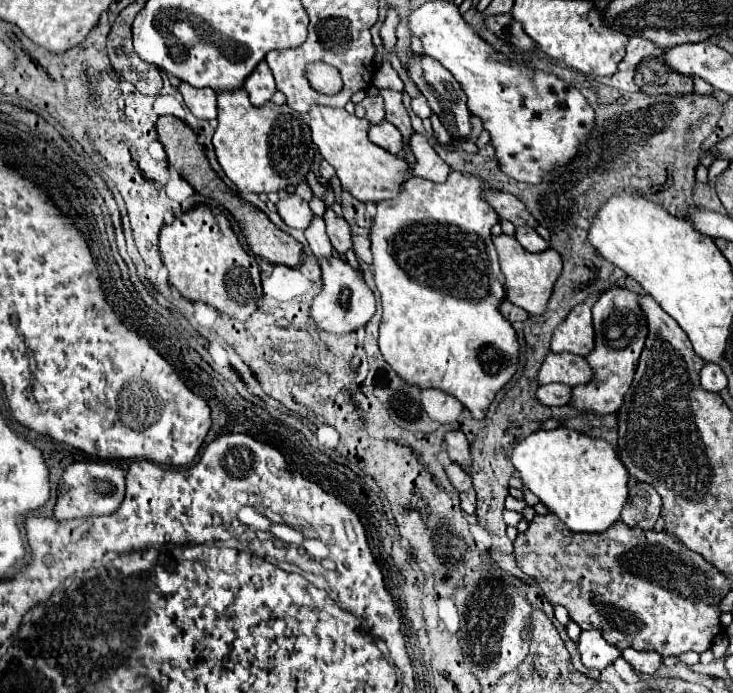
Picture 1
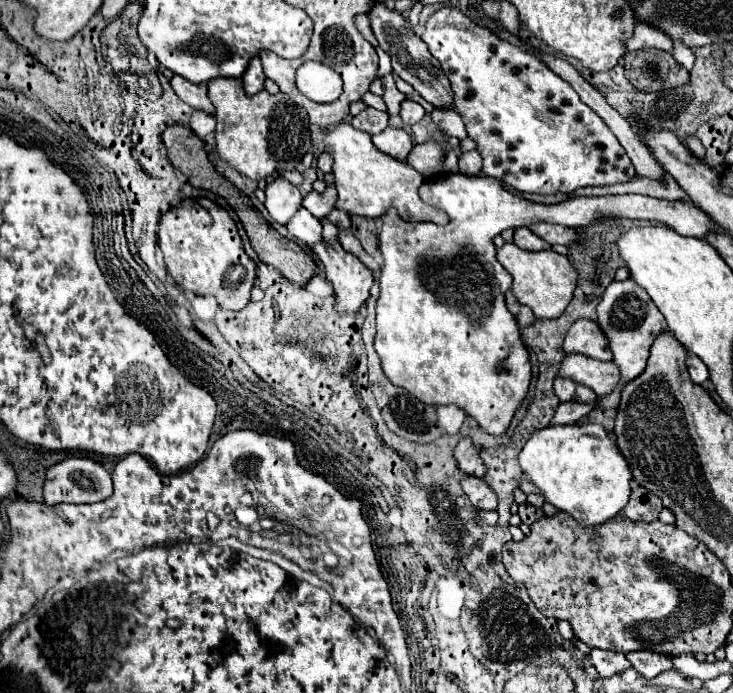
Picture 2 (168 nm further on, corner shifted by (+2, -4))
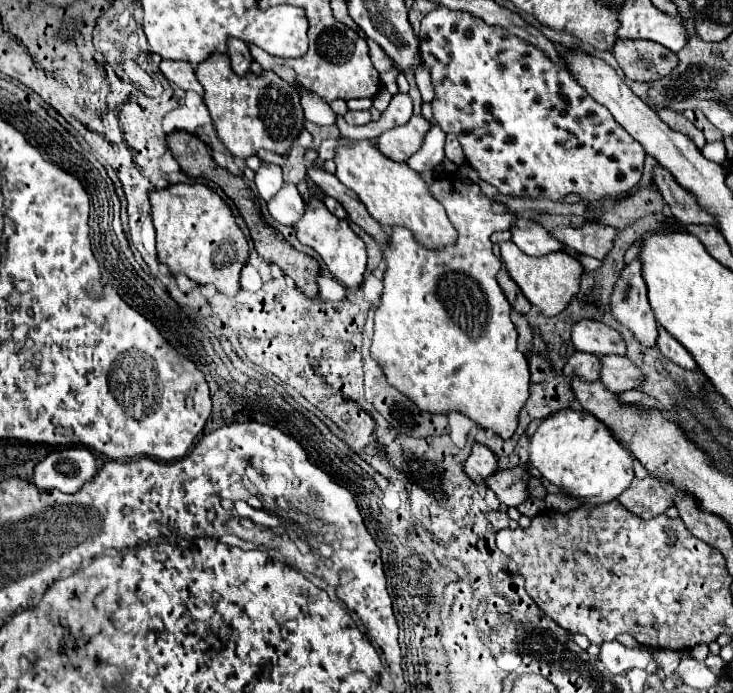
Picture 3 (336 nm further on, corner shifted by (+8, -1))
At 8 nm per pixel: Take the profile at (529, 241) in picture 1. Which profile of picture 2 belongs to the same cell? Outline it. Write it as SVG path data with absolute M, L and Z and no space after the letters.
M519 228L515 230L515 244L523 250L531 250L531 252L539 252L539 250L549 250L551 244L541 240L539 236L535 236L529 228Z

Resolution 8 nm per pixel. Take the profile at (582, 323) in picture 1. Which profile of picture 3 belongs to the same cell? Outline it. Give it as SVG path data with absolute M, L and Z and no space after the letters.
M589 319L579 321L573 327L571 337L577 351L597 353L597 355L609 355L609 353L625 355L627 351L623 335L601 321L589 321Z

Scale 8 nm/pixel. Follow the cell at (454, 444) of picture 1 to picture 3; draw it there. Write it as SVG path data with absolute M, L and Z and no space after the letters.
M475 443L473 451L467 457L467 461L463 463L463 467L465 467L465 473L477 485L485 485L485 477L489 477L497 471L497 455L489 447Z

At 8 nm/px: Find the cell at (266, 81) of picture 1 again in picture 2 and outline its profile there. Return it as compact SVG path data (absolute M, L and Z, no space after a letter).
M255 56L255 60L249 62L249 68L243 74L243 86L247 96L255 96L257 92L261 92L265 88L265 74L263 74L263 66L261 60Z

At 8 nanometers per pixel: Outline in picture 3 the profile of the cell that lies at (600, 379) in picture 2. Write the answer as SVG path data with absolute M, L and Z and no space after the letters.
M605 355L601 357L603 369L601 369L601 379L607 385L609 391L613 393L623 393L629 389L635 389L643 383L643 373L635 363L627 357L621 355Z

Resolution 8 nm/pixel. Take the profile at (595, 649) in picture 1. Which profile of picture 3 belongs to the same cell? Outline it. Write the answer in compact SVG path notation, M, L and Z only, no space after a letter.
M611 641L611 643L601 645L599 659L611 673L623 675L635 667L645 669L647 663L651 661L651 651L645 647L625 647L617 641Z

